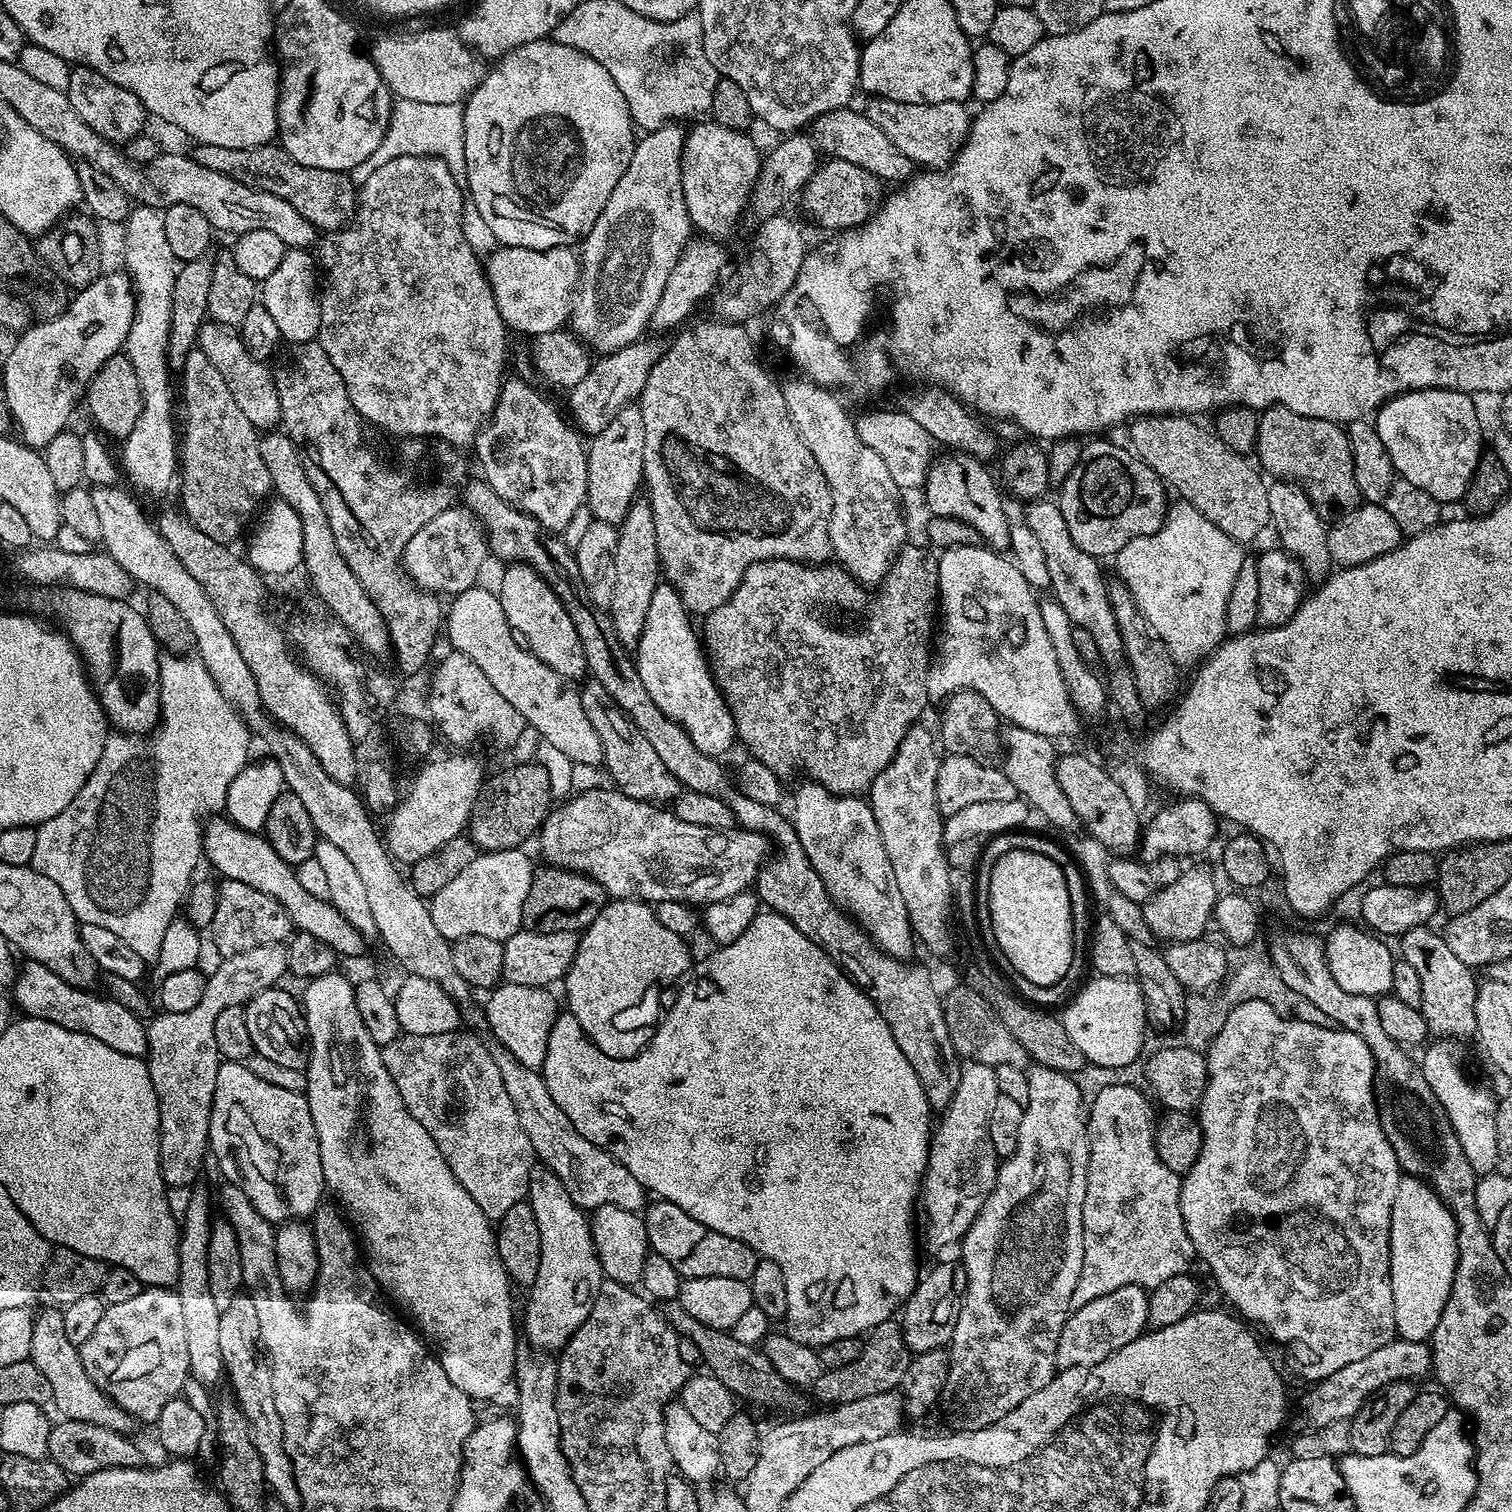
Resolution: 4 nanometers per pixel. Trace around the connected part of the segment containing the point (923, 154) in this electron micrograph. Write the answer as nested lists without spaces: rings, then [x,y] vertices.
[[[881,96],[869,99],[867,102],[869,104],[863,105],[862,111],[868,120],[874,122],[874,126],[878,126],[878,130],[882,130],[882,134],[886,134],[886,138],[890,138],[890,142],[894,142],[894,146],[898,146],[898,150],[902,150],[902,154],[906,154],[906,158],[910,158],[913,165],[924,170],[943,170],[949,167],[964,144],[965,138],[968,137],[968,131],[972,129],[974,116],[971,111],[968,113],[969,105],[964,102],[899,104]]]

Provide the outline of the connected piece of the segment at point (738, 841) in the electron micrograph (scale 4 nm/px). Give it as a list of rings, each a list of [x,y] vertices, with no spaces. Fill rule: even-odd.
[[[611,787],[573,795],[559,806],[549,811],[538,833],[540,852],[548,859],[545,861],[553,868],[565,868],[594,878],[594,882],[608,891],[609,897],[618,900],[643,900],[653,905],[679,900],[693,905],[718,903],[749,891],[770,856],[769,837],[760,832],[719,832],[706,826],[694,826],[692,822],[682,822],[682,818],[667,807],[636,801]]]

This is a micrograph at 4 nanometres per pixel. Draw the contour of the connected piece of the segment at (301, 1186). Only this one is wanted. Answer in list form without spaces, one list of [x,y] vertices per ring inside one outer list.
[[[221,1063],[218,1070],[218,1082],[214,1090],[212,1113],[210,1114],[208,1147],[211,1155],[213,1157],[216,1155],[216,1164],[220,1167],[221,1174],[225,1176],[223,1179],[227,1183],[238,1186],[238,1190],[242,1190],[242,1194],[246,1194],[246,1198],[250,1198],[250,1202],[254,1202],[254,1210],[258,1210],[258,1214],[262,1214],[262,1218],[266,1218],[274,1226],[283,1224],[285,1220],[303,1220],[311,1217],[311,1212],[320,1204],[320,1195],[325,1195],[326,1185],[324,1175],[322,1174],[322,1158],[318,1150],[318,1134],[314,1130],[314,1118],[310,1114],[307,1095],[295,1092],[294,1090],[282,1090],[282,1086],[273,1086],[270,1082],[265,1082],[263,1078],[258,1078],[258,1074],[254,1074],[248,1069],[247,1063]]]

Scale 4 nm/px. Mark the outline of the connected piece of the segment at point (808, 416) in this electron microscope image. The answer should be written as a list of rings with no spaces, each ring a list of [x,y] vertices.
[[[803,374],[783,381],[782,387],[794,430],[798,430],[810,454],[814,454],[814,462],[822,466],[822,474],[826,474],[830,486],[830,542],[835,559],[860,584],[879,586],[907,541],[904,539],[908,536],[908,528],[900,509],[902,490],[894,482],[890,470],[886,470],[886,462],[858,438],[855,419],[851,415],[848,417],[835,391],[815,384]]]

